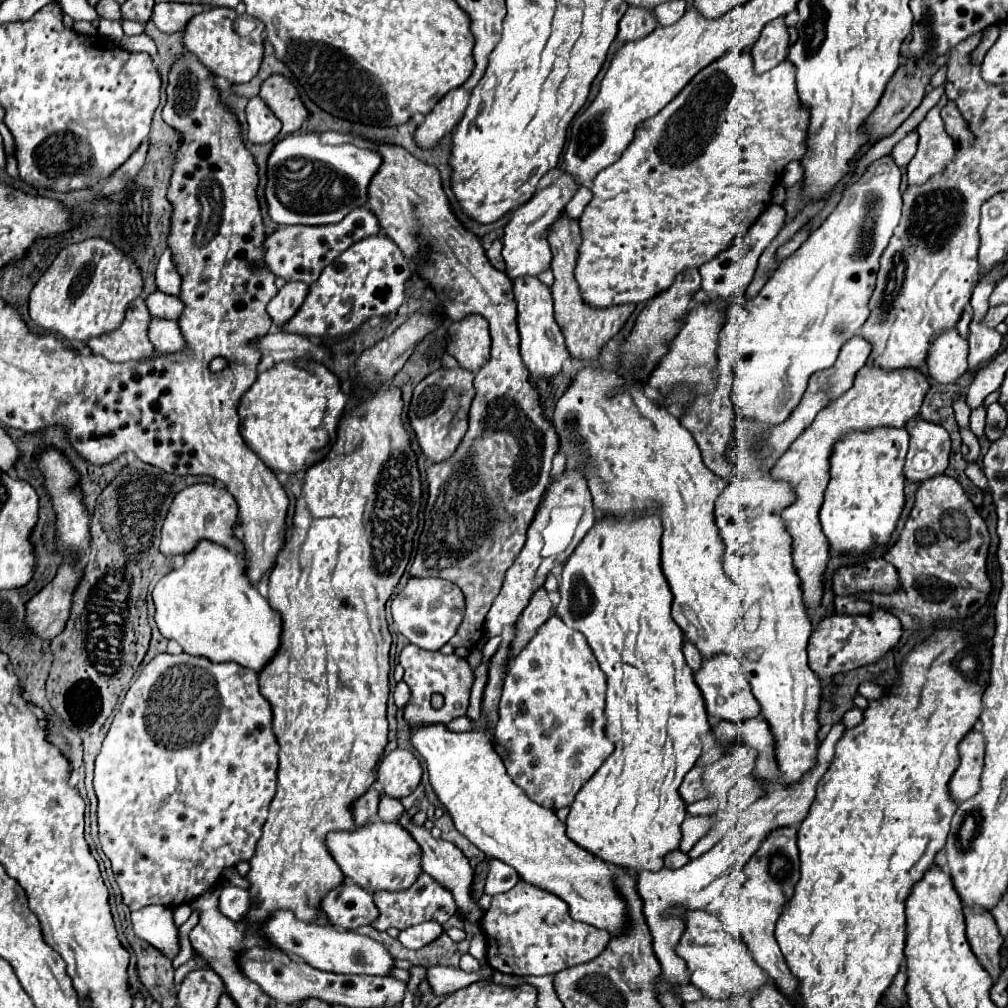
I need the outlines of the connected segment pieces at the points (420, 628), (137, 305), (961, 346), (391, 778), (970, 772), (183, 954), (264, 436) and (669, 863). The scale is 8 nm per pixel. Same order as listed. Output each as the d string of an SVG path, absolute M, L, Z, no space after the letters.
M408 578L406 586L392 598L392 618L398 630L424 650L442 648L454 634L464 614L464 596L460 588L440 578Z
M136 298L126 310L124 324L102 338L92 338L88 346L94 354L110 362L148 360L154 356L154 346L148 338L148 322L152 322L152 316L144 306L144 298Z
M946 330L932 342L928 352L928 374L940 384L956 384L966 372L968 342L960 338L958 330Z
M396 748L392 750L378 768L376 782L386 796L404 798L412 794L422 778L422 766L410 750Z
M970 730L958 744L960 764L948 782L948 792L954 802L962 804L978 792L982 760L984 760L984 738L978 730Z
M192 912L190 920L180 928L180 934L178 934L180 952L178 952L178 956L174 958L174 968L178 968L180 964L184 964L184 962L190 960L190 956L192 956L192 944L188 942L188 934L190 934L190 930L192 930L196 924L198 924L198 912Z
M306 360L280 362L270 370L262 372L252 384L252 388L240 400L238 414L240 414L242 438L246 440L250 450L254 450L276 474L306 472L308 466L320 462L320 458L324 458L324 454L330 450L332 442L336 442L336 430L340 424L340 416L346 412L346 404L348 396L342 392L338 376L332 374L324 364Z
M672 850L672 852L668 852L668 854L664 856L664 866L666 866L666 868L680 868L680 866L684 866L688 860L690 860L690 858L688 858L684 852Z

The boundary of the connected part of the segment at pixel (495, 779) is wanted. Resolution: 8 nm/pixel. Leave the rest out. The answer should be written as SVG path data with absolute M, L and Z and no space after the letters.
M420 724L410 728L410 744L422 754L426 760L428 772L430 772L430 784L440 798L440 802L446 806L446 810L452 816L454 826L474 844L478 846L486 856L498 858L510 866L516 868L520 878L528 884L534 884L542 890L548 890L552 894L558 894L568 906L570 916L578 922L592 924L596 928L604 928L608 932L620 932L626 924L626 904L614 890L614 868L608 866L604 860L596 858L582 846L576 846L566 836L566 824L558 820L554 810L548 810L544 806L538 806L532 802L520 786L508 778L508 772L504 770L504 764L500 762L492 740L482 730L472 732L452 732L446 728L446 724Z

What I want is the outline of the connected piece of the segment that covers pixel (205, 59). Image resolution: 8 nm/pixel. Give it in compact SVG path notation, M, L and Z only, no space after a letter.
M206 8L204 12L196 14L188 20L184 30L184 48L194 54L212 74L224 76L232 84L250 82L262 62L262 32L264 26L258 22L258 26L250 32L250 36L242 38L232 30L232 20L238 14L232 8Z

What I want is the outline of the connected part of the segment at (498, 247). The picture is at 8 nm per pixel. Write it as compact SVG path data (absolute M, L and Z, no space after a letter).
M494 240L490 250L486 252L486 256L490 258L490 264L496 268L496 270L504 270L504 260L502 260L502 242L500 240Z

